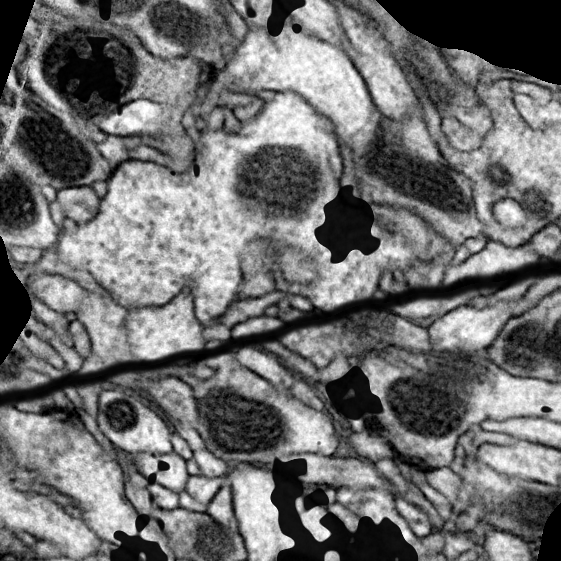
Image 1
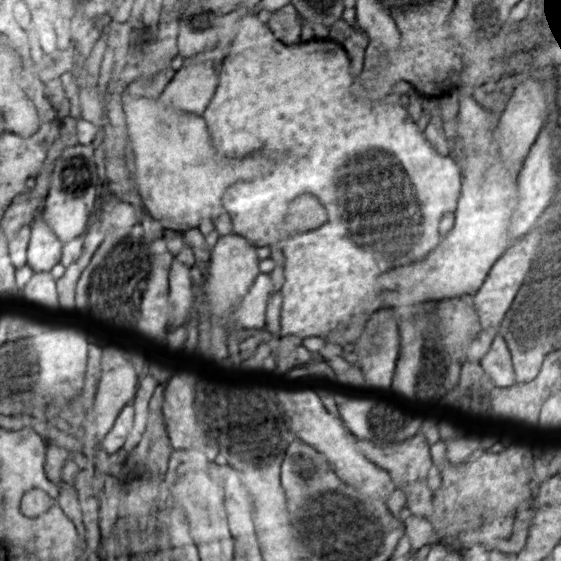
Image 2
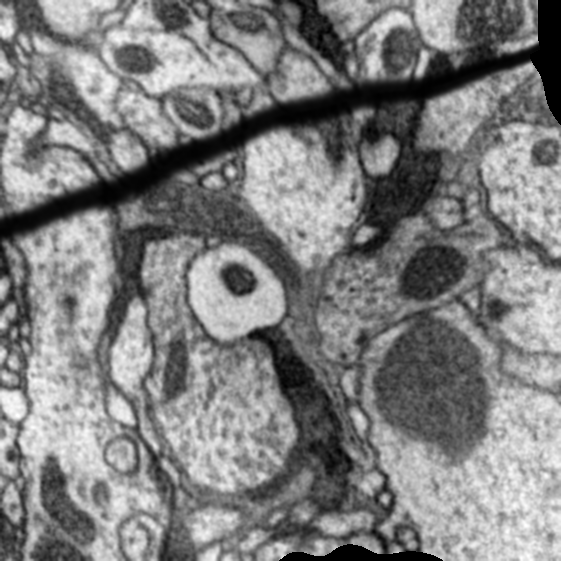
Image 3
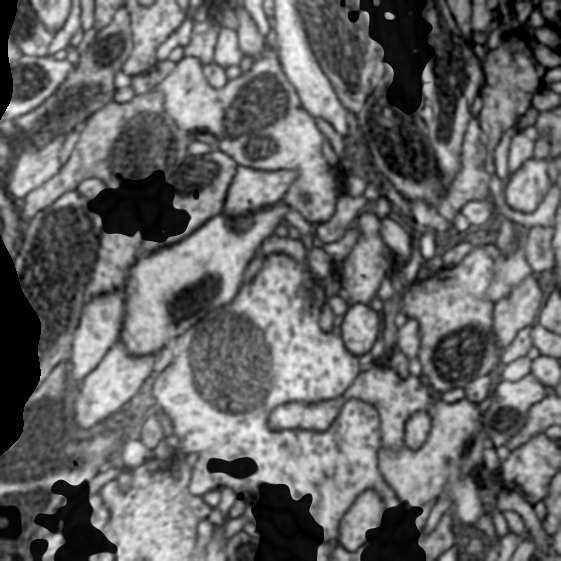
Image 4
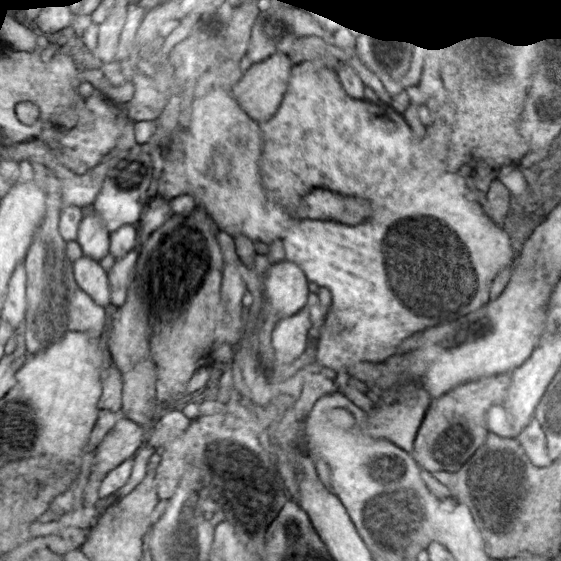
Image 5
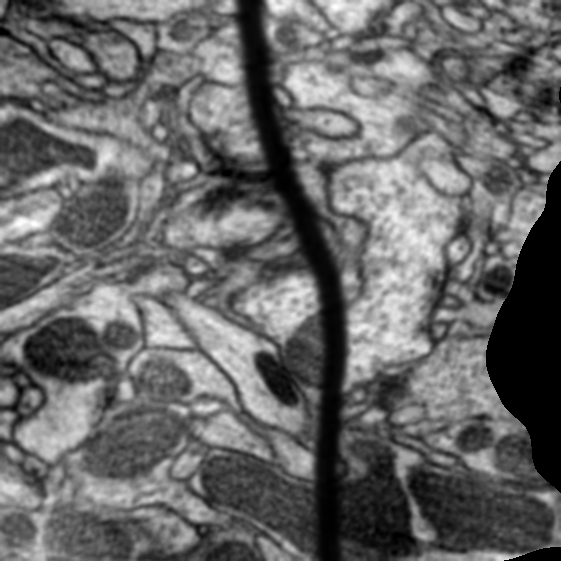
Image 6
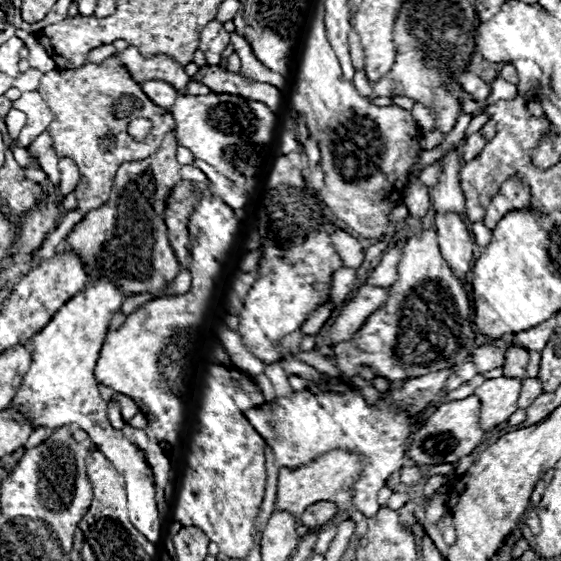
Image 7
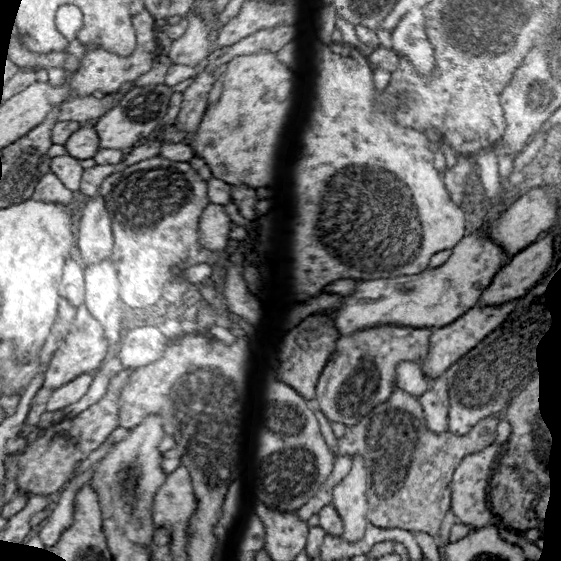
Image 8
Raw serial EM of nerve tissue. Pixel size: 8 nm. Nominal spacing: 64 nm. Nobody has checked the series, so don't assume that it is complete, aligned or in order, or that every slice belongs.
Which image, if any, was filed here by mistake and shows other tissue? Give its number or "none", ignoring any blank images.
3

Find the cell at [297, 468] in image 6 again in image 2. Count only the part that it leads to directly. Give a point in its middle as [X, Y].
[537, 177]

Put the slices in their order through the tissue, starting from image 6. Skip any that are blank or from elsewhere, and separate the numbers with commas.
6, 4, 5, 8, 2, 1, 7

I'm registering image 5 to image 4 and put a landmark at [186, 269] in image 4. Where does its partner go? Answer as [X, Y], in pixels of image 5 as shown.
[469, 359]

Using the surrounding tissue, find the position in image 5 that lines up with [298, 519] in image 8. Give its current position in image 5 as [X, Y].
[409, 555]

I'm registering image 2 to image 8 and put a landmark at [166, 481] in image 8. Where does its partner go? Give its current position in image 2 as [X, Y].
[226, 488]

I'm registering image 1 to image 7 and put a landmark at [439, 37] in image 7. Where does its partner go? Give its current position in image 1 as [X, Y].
[512, 507]

